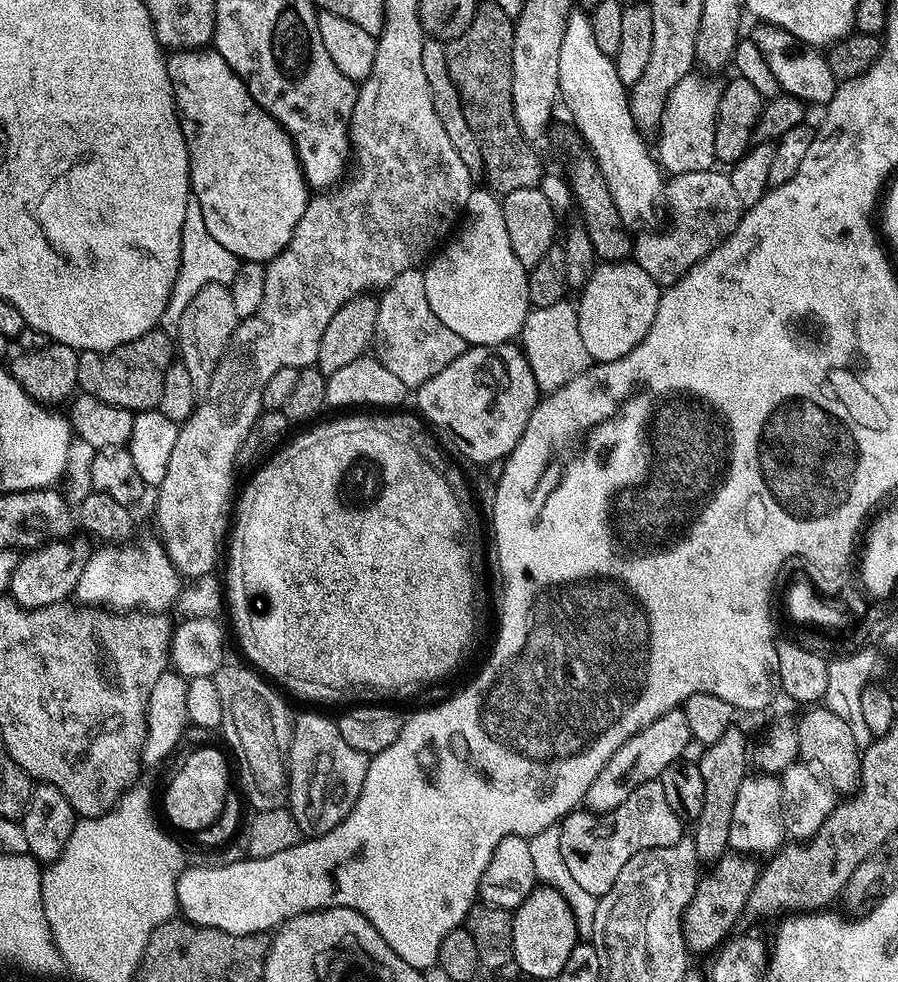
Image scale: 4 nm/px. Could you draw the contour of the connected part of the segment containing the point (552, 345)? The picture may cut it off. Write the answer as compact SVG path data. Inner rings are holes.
M563 300L553 306L529 309L521 321L520 348L534 374L537 391L543 395L557 392L593 363L581 340L579 311L569 302Z

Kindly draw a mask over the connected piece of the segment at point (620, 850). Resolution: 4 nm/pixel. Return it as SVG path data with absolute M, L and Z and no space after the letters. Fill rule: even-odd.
M660 779L642 782L642 786L638 786L638 790L634 790L634 794L630 794L630 798L626 798L626 802L612 812L596 815L587 810L569 812L559 821L558 827L563 861L571 877L583 890L597 898L606 895L610 886L614 886L622 866L626 866L634 854L651 848L674 846L686 836L685 821L670 810L670 802L666 802L666 790L662 790Z

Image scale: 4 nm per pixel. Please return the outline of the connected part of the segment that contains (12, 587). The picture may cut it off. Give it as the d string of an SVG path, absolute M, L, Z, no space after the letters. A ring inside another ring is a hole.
M65 539L45 543L43 546L28 550L14 566L12 577L8 583L10 598L21 608L45 608L51 604L63 604L75 593L78 578L82 578L82 570L88 557L92 555L93 545L68 544Z

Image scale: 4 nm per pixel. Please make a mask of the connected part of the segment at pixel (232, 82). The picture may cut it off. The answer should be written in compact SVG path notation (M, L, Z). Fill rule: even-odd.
M205 46L195 50L173 51L167 57L167 61L172 93L176 96L176 111L180 118L180 129L186 138L186 146L188 147L192 196L194 197L195 207L202 210L206 230L210 230L210 234L214 234L214 239L222 242L222 246L226 246L226 250L230 250L230 254L239 256L241 261L258 260L267 262L272 260L290 242L290 238L294 234L294 226L298 226L298 218L302 218L310 199L310 189L308 183L304 180L304 171L300 168L300 159L296 156L296 145L292 143L292 137L269 112L262 110L258 106L258 102L254 102L254 98L248 93L248 88L240 81L238 73L228 65L226 58L222 58L211 47Z

